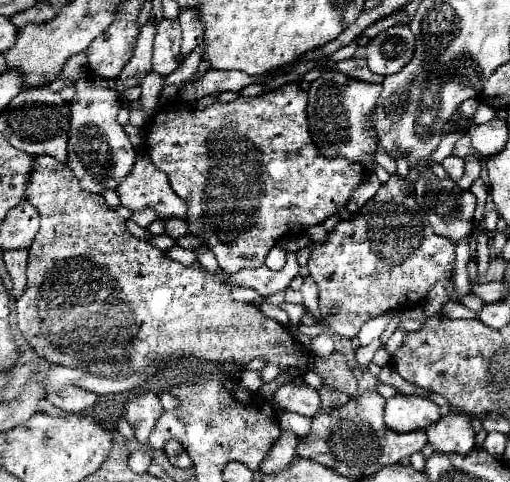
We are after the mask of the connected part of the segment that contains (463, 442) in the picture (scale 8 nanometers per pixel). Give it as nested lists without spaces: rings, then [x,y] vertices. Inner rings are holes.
[[[450,413],[426,429],[436,453],[468,453],[474,449],[474,429],[464,413]]]

